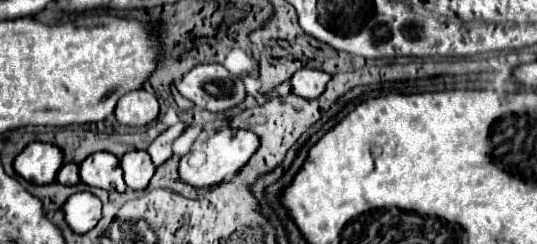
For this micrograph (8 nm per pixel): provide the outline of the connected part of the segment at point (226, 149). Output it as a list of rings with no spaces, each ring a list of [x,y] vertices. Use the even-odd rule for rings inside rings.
[[[224,128],[222,132],[202,132],[196,138],[196,142],[192,144],[190,152],[180,158],[178,176],[182,182],[196,186],[196,188],[214,186],[214,184],[220,184],[222,180],[234,176],[250,160],[250,156],[256,150],[258,150],[258,136],[254,132],[230,130],[230,128]]]

